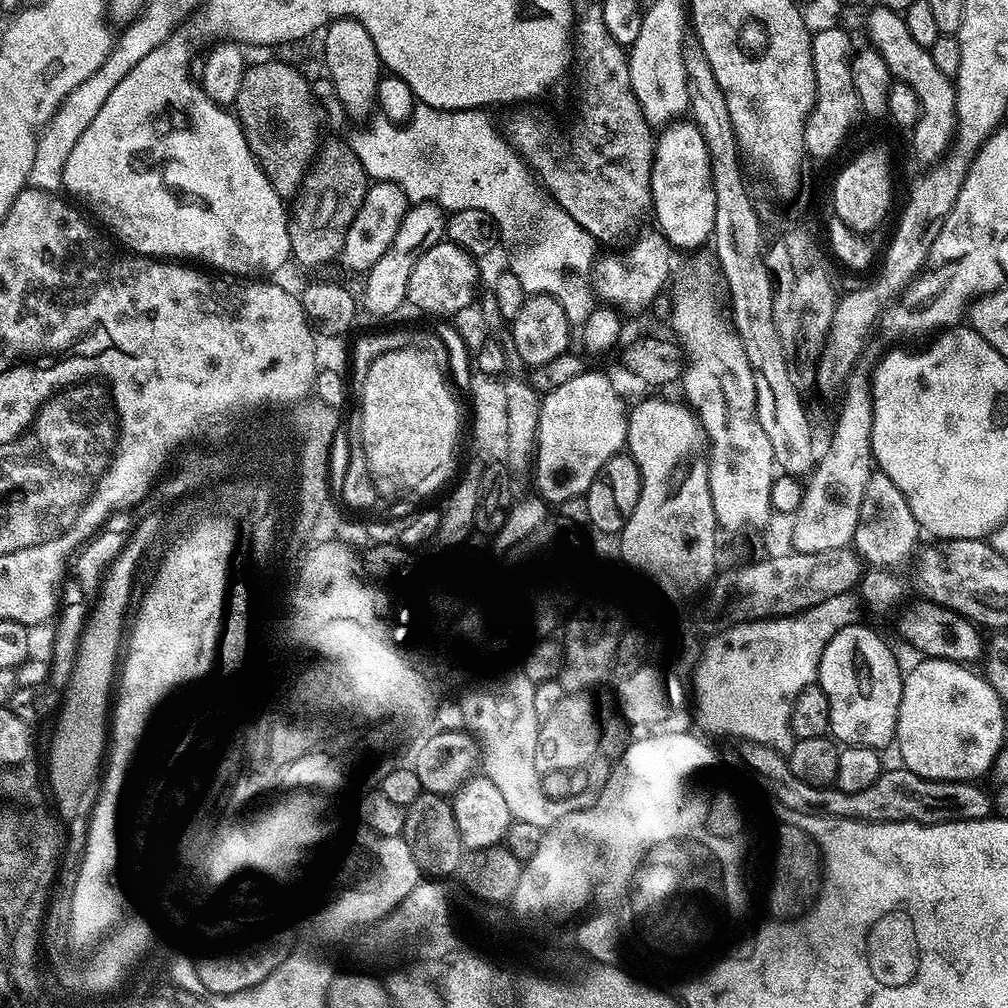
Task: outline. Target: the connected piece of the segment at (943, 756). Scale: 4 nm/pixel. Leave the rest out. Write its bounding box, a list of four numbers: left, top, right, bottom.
[895,659,1005,782]

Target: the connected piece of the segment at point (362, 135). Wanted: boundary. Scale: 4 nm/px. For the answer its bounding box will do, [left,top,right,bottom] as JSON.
[350,103,598,326]

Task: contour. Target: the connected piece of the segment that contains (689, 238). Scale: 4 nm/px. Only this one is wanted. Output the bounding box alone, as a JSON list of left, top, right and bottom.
[652,122,714,249]

